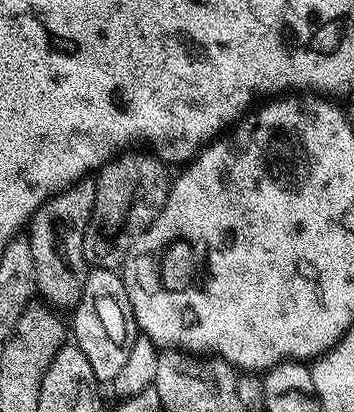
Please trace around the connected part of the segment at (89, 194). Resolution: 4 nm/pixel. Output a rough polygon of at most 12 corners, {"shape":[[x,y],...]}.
{"shape":[[98,183],[53,194],[28,223],[37,293],[77,306]]}

